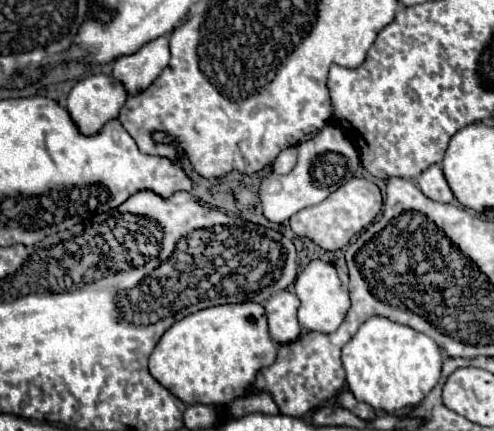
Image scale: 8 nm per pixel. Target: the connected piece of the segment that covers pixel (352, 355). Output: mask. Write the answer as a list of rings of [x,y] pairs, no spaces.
[[[376,315],[362,323],[356,335],[342,347],[342,363],[348,389],[358,401],[394,413],[418,405],[432,391],[440,379],[442,355],[440,347],[424,333]]]

